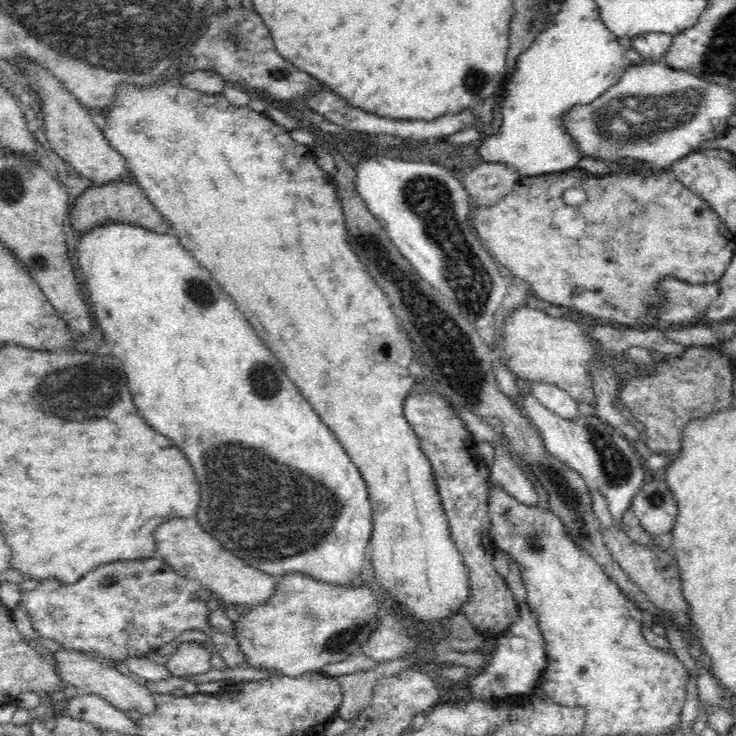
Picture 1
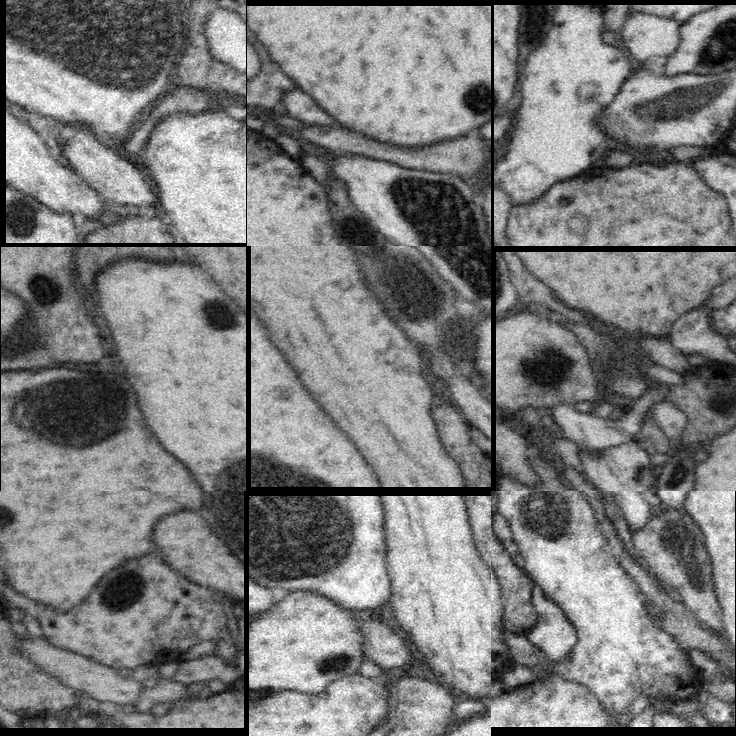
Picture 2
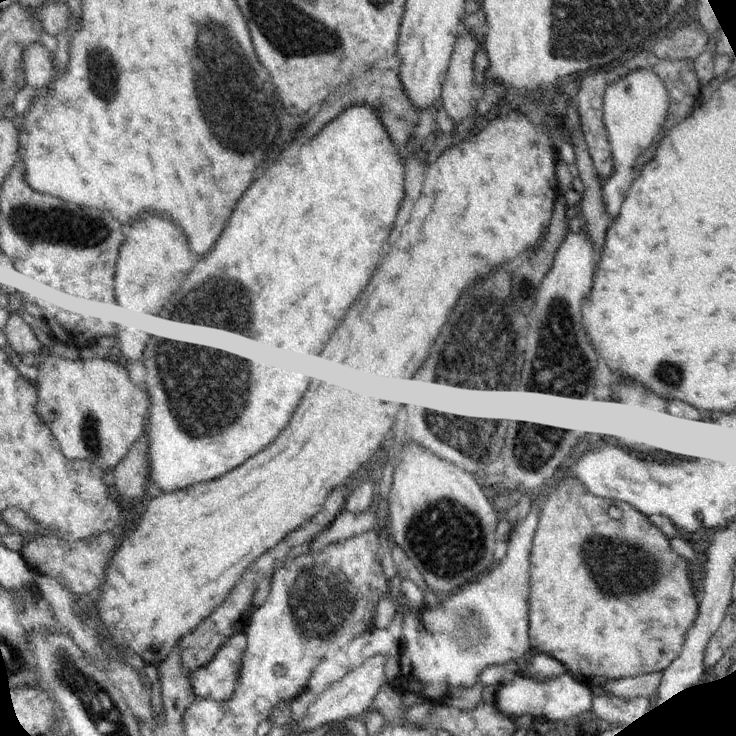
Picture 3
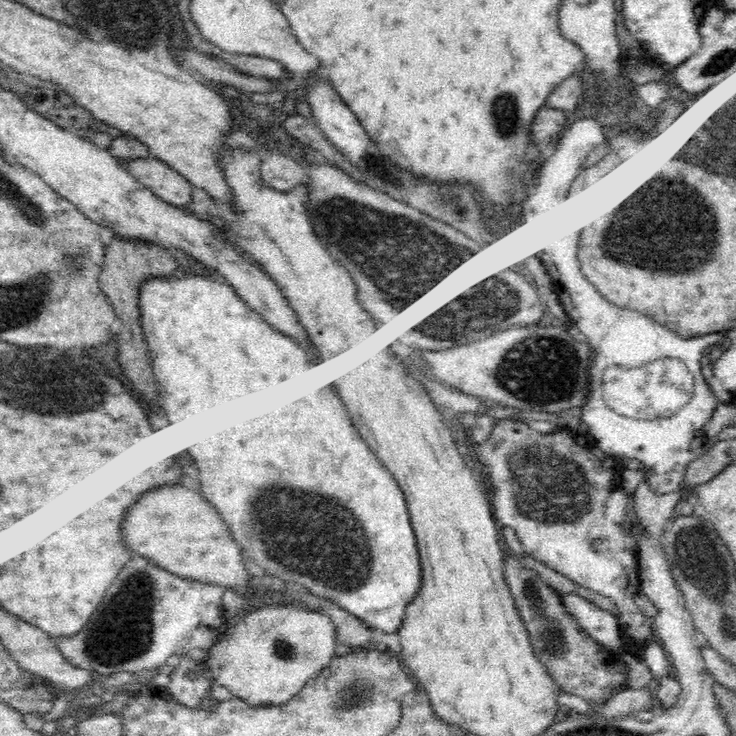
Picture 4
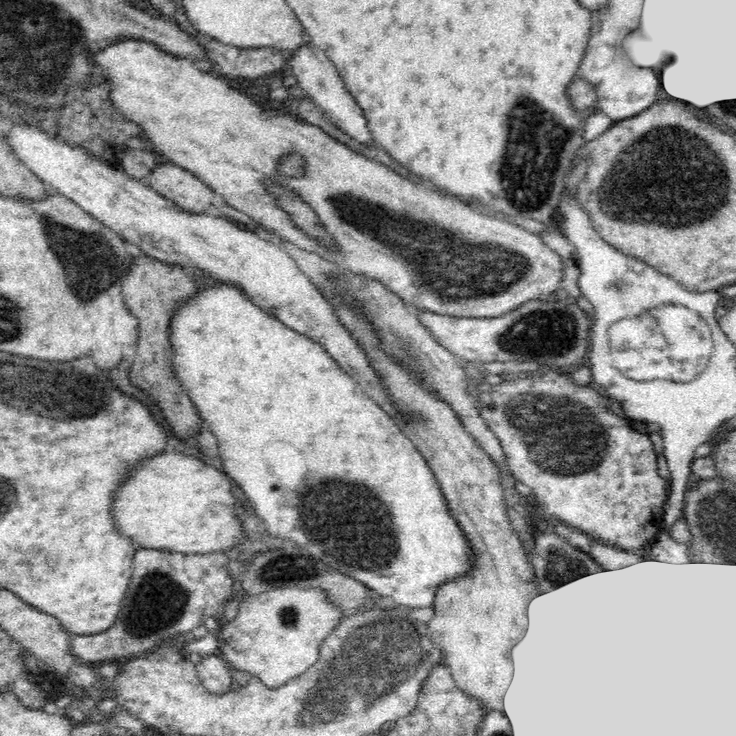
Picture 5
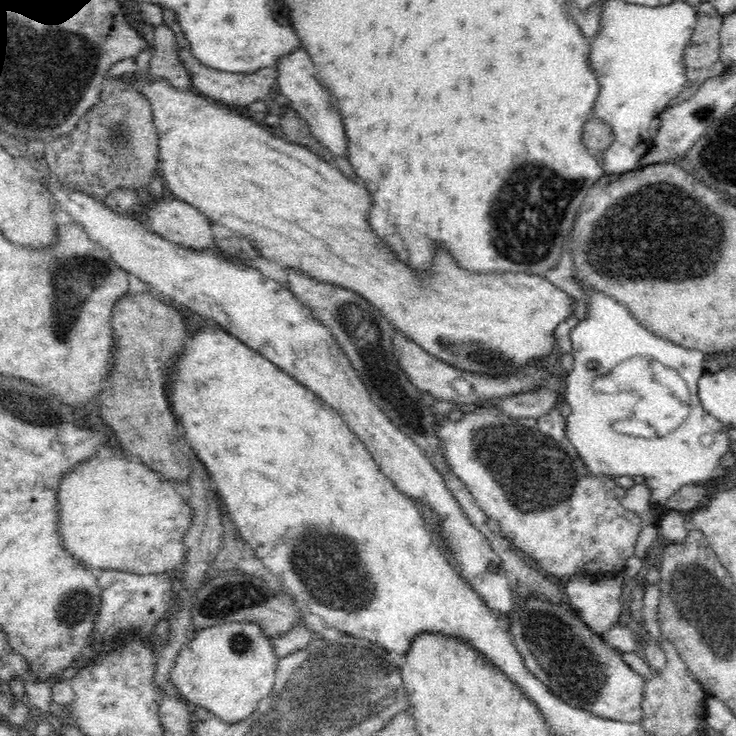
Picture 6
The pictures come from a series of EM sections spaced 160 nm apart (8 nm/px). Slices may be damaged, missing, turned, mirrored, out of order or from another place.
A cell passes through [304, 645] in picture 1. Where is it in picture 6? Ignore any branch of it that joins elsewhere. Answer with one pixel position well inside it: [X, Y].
[228, 669]

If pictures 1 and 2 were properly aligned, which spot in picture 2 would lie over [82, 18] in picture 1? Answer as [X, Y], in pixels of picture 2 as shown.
[86, 33]

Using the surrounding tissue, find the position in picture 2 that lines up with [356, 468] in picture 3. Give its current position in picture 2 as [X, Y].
[436, 421]

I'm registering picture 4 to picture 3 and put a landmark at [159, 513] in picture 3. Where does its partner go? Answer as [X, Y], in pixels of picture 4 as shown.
[416, 626]

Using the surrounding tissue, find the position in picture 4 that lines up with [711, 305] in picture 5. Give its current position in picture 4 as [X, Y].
[702, 354]

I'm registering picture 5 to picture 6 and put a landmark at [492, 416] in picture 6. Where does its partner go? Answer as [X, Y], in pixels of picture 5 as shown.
[511, 372]

